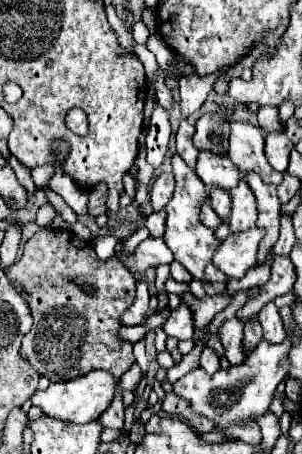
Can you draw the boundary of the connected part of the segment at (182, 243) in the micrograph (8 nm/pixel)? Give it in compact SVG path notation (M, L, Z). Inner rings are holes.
M172 155L172 171L174 171L174 177L176 177L176 189L174 189L174 195L172 195L170 203L166 205L168 219L166 219L164 241L172 249L174 259L180 261L188 269L190 275L194 275L196 279L202 279L204 267L212 261L212 255L220 245L220 241L214 237L212 229L204 227L198 219L200 207L206 201L208 193L206 193L204 183L200 183L198 175L178 155Z

